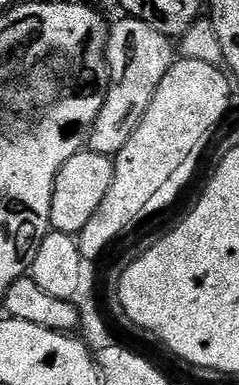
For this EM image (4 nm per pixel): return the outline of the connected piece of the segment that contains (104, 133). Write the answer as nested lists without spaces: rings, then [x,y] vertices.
[[[124,16],[121,19],[121,22],[113,21],[108,32],[108,41],[102,55],[110,71],[108,93],[104,95],[102,110],[94,120],[86,143],[87,149],[109,156],[116,155],[126,140],[130,140],[142,116],[146,116],[146,108],[150,108],[150,100],[154,98],[162,76],[166,76],[174,61],[173,39],[137,18]]]

